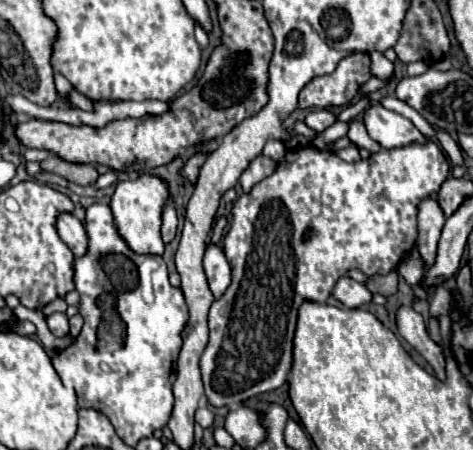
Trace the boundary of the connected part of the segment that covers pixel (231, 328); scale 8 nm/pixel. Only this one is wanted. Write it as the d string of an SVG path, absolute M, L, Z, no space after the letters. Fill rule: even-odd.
M432 141L400 149L380 149L370 159L358 163L348 163L332 151L320 151L312 145L288 149L274 173L256 183L250 193L240 195L232 207L230 227L222 241L232 267L232 283L226 289L226 297L216 299L210 309L210 341L200 361L208 401L214 407L236 405L278 389L290 373L292 337L300 303L326 303L336 281L350 269L360 269L368 277L376 273L386 275L396 269L402 257L416 245L418 203L436 193L448 175L450 163Z

